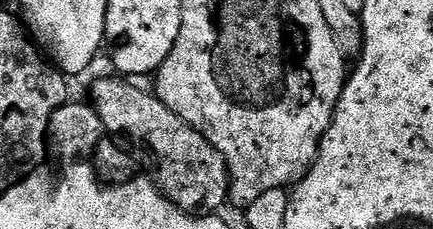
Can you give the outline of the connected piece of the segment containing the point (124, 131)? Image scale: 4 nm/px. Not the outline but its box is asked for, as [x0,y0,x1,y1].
[91,77,229,211]

